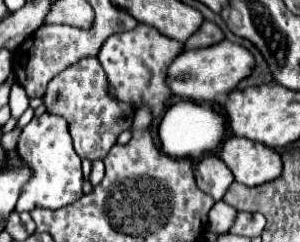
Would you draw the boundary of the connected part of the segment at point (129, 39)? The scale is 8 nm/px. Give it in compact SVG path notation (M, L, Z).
M137 24L137 28L133 28L131 32L109 36L99 50L99 62L105 70L111 96L119 102L131 104L135 110L147 106L151 110L151 116L159 118L161 112L165 112L167 100L173 96L173 92L167 88L167 66L183 50L185 48L181 42L159 34L157 28L147 24Z

